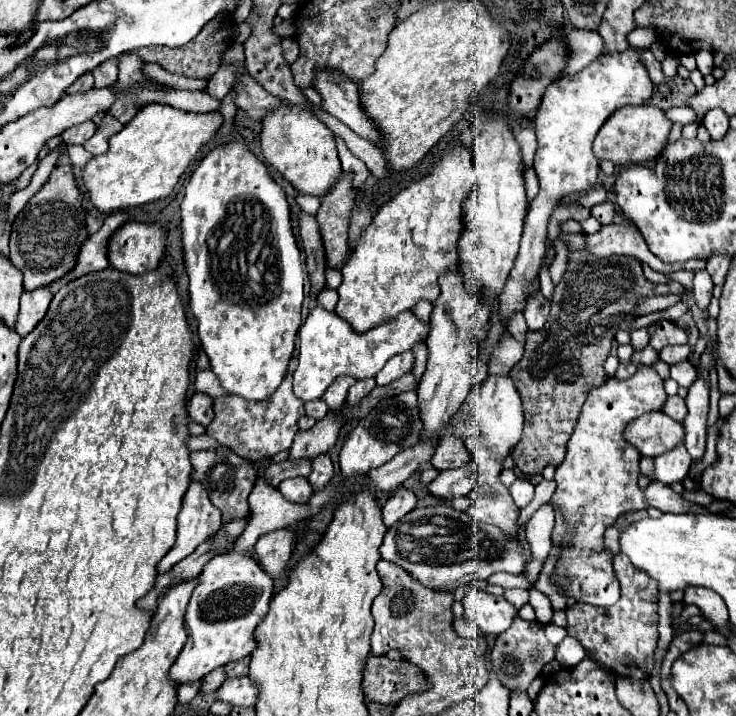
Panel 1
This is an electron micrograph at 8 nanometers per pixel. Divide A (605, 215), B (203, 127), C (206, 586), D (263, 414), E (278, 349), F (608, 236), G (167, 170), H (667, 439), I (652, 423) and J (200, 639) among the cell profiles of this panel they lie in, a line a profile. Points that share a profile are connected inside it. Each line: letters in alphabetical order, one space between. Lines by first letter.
A
B G
C J
D
E
F
H I

